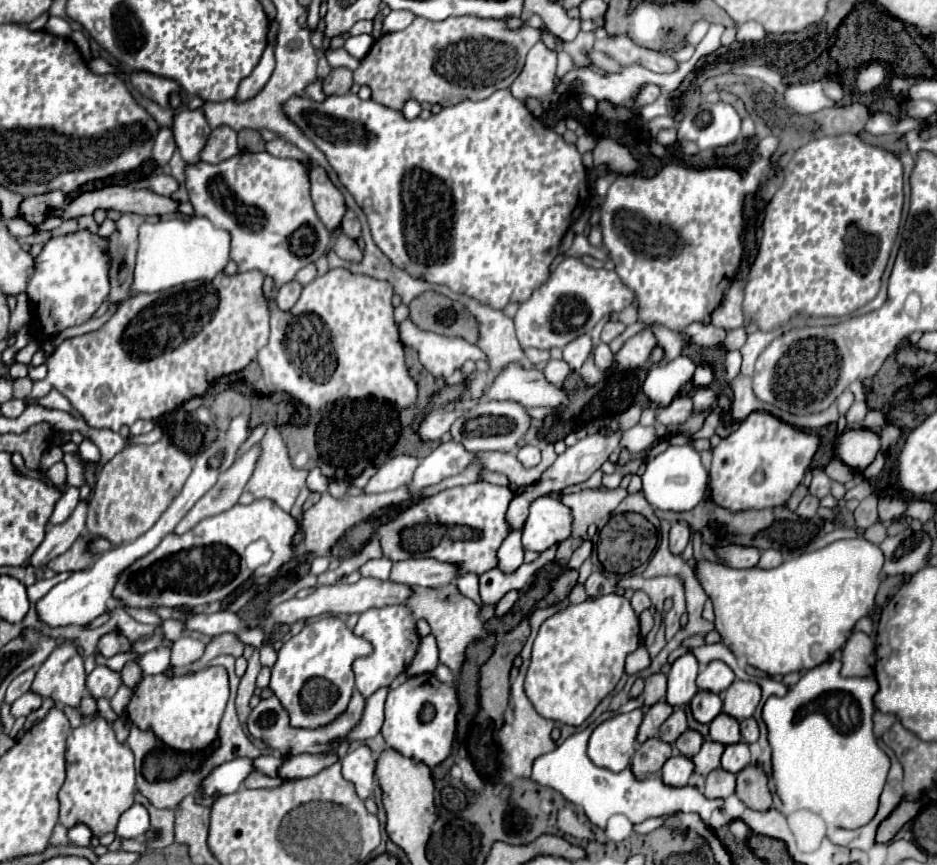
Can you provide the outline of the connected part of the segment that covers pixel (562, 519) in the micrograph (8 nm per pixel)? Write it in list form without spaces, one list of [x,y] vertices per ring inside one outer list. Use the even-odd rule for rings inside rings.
[[[541,497],[531,503],[523,527],[523,547],[543,553],[563,543],[573,531],[573,511],[557,497]]]

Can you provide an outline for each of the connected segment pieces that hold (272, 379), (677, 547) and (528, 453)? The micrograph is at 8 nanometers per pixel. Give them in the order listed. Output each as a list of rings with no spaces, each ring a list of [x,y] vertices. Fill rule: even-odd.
[[[341,267],[329,269],[325,275],[315,277],[309,285],[305,285],[299,301],[287,313],[277,309],[271,299],[271,337],[257,355],[267,395],[283,391],[307,409],[321,409],[339,399],[357,401],[365,397],[391,401],[399,409],[413,407],[417,401],[417,383],[405,365],[403,343],[399,339],[399,327],[393,319],[393,311],[391,283],[351,273]]]
[[[673,523],[673,527],[671,527],[671,543],[669,543],[671,553],[673,555],[681,555],[689,541],[691,541],[689,527],[685,523]]]
[[[523,445],[523,447],[519,447],[517,457],[525,467],[533,467],[541,461],[541,451],[535,445]]]

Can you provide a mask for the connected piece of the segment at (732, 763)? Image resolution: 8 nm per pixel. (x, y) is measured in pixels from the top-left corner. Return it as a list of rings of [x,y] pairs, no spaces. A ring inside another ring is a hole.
[[[739,741],[739,743],[733,743],[733,745],[725,747],[725,753],[721,757],[721,767],[731,771],[731,773],[739,773],[749,761],[751,761],[749,745]]]

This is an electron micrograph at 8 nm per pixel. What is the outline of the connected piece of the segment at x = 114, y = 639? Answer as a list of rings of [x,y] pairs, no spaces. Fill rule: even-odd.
[[[109,633],[99,641],[99,653],[107,659],[117,653],[129,653],[129,651],[131,651],[131,641],[121,633]]]

